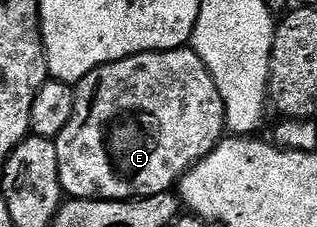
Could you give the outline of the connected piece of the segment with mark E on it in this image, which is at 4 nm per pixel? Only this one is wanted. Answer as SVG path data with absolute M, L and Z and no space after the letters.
M193 48L137 53L102 65L77 82L72 119L54 141L62 192L67 198L84 201L133 201L169 193L196 162L224 140L226 132L224 99Z

